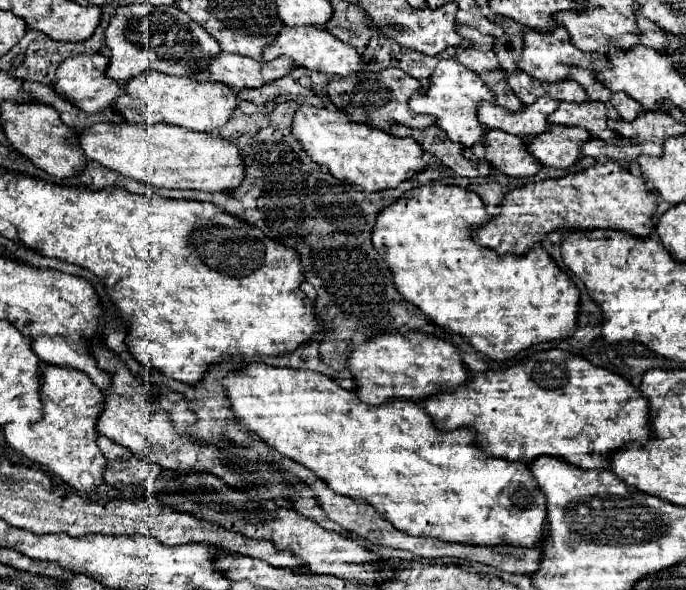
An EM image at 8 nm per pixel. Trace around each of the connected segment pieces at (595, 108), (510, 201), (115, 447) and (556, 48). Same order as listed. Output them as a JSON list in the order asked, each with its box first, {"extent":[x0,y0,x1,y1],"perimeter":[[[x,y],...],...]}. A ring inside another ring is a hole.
[{"extent":[549,101,619,141],"perimeter":[[[583,101],[583,103],[559,103],[559,107],[549,115],[549,123],[557,125],[575,125],[587,129],[593,137],[601,137],[605,141],[617,139],[613,131],[607,127],[607,119],[619,117],[619,113],[609,103],[601,101]]]},{"extent":[473,159,657,255],"perimeter":[[[607,159],[607,163],[597,163],[579,173],[569,173],[569,175],[557,177],[557,179],[525,183],[523,187],[509,189],[503,195],[503,201],[499,205],[501,213],[491,217],[479,229],[473,229],[473,241],[483,247],[495,249],[497,253],[521,255],[527,249],[531,249],[535,243],[541,243],[545,239],[545,235],[555,229],[603,229],[605,227],[605,229],[635,233],[637,237],[647,237],[647,235],[651,235],[651,229],[655,225],[655,221],[653,221],[655,207],[657,207],[657,201],[655,201],[653,193],[645,187],[643,177],[637,177],[631,171],[623,169],[617,161]]]},{"extent":[97,435,133,461],"perimeter":[[[103,435],[97,437],[97,447],[101,449],[103,457],[109,459],[109,461],[113,461],[113,459],[129,459],[129,455],[133,455],[127,447],[123,447],[123,445],[115,443],[115,441],[109,441],[109,439],[103,437]]]},{"extent":[519,25,607,83],"perimeter":[[[557,25],[551,31],[545,31],[545,33],[525,27],[521,59],[519,59],[519,69],[521,71],[529,73],[533,79],[553,83],[553,81],[567,79],[567,67],[569,65],[579,65],[579,67],[585,67],[589,71],[597,71],[597,69],[607,67],[607,59],[597,55],[597,53],[583,53],[579,49],[573,49],[573,45],[569,45],[569,35],[565,33],[563,25]]]}]

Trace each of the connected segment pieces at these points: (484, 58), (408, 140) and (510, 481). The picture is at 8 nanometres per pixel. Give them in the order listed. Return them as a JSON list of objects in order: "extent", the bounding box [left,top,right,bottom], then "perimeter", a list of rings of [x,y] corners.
[{"extent":[455,47,493,71],"perimeter":[[[467,47],[467,49],[457,49],[455,59],[463,63],[465,67],[473,71],[487,71],[493,69],[493,51],[491,47]]]},{"extent":[291,105,425,193],"perimeter":[[[301,105],[293,115],[291,131],[315,163],[327,167],[339,181],[361,188],[366,193],[397,187],[403,179],[409,179],[411,171],[417,173],[425,169],[421,159],[423,149],[413,141],[413,137],[395,137],[377,127],[349,121],[345,113],[331,107]]]},{"extent":[223,363,547,547],"perimeter":[[[251,363],[251,365],[235,371],[233,379],[223,379],[223,387],[225,387],[225,395],[231,403],[231,411],[237,419],[237,423],[241,423],[249,433],[257,435],[263,443],[271,445],[281,455],[285,455],[285,457],[301,463],[309,471],[313,471],[335,493],[341,493],[341,495],[353,497],[353,499],[361,499],[361,501],[373,505],[385,519],[389,519],[397,529],[401,529],[409,535],[431,535],[435,539],[445,539],[445,541],[455,541],[455,543],[471,543],[471,545],[511,543],[511,545],[533,547],[543,539],[543,535],[547,531],[545,529],[545,497],[537,489],[537,483],[535,483],[533,475],[529,473],[527,465],[523,465],[519,461],[507,461],[505,457],[489,457],[487,453],[481,453],[481,449],[477,449],[473,445],[475,433],[471,429],[457,429],[451,433],[437,431],[431,423],[431,417],[423,411],[423,407],[419,403],[413,403],[407,399],[397,399],[397,401],[389,399],[387,403],[377,405],[377,407],[367,405],[353,391],[343,389],[341,385],[337,385],[331,377],[327,377],[323,373],[315,373],[315,371],[307,371],[307,369],[291,369],[291,367],[269,367],[265,363]]]}]

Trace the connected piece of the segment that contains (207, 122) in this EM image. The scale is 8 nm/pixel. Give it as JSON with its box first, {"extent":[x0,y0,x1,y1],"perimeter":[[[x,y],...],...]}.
{"extent":[115,71,235,131],"perimeter":[[[145,71],[123,83],[123,95],[115,99],[115,109],[125,121],[135,123],[171,123],[191,131],[217,131],[235,109],[235,91],[223,83],[197,81],[191,77],[169,77],[157,71]]]}

